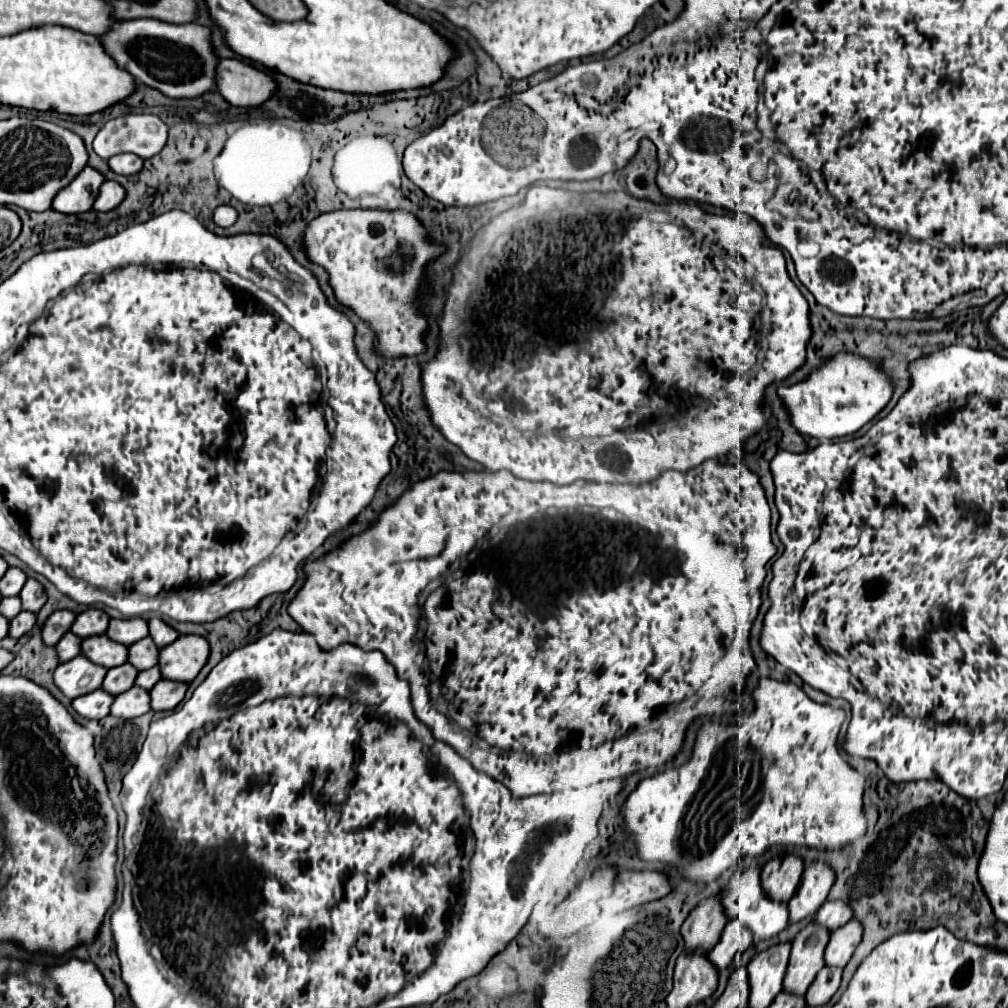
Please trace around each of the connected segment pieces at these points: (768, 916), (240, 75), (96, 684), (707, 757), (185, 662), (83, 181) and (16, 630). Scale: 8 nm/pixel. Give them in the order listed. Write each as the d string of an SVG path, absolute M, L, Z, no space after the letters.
M751 865L749 869L743 871L741 879L731 879L727 889L721 895L721 903L725 907L725 913L729 919L741 919L753 933L753 941L763 941L779 935L787 923L789 923L789 907L785 901L773 901L767 897L767 893L761 887L761 867Z
M221 59L217 67L217 91L235 107L259 107L277 91L277 83L265 71L239 59Z
M77 655L75 659L61 663L55 671L55 685L69 697L81 697L101 687L107 669L91 663L85 655Z
M773 679L759 681L759 685L755 689L755 701L757 701L755 713L747 713L745 717L741 717L737 727L723 727L717 723L703 725L699 731L695 749L693 749L693 757L687 765L677 767L677 769L665 769L663 773L643 779L637 785L637 789L629 795L625 807L623 807L625 827L631 833L631 839L635 841L637 853L643 861L665 861L680 869L685 877L709 883L709 881L717 879L723 871L727 871L733 863L737 863L739 857L761 855L771 845L793 845L795 843L795 845L809 845L809 847L823 847L823 849L839 849L845 843L853 843L855 839L865 835L865 815L861 809L865 777L859 771L853 771L841 759L841 755L837 751L837 735L839 735L841 723L845 721L845 713L841 709L831 709L829 705L819 705L819 703L811 701L793 683L783 683L783 681L773 681Z
M181 635L177 641L161 649L159 667L165 679L193 681L205 667L209 657L209 643L199 635Z
M85 167L77 175L77 179L73 179L73 183L57 195L57 199L53 201L53 209L57 209L59 213L85 213L85 211L89 211L99 195L99 187L103 181L105 181L105 177L97 169Z
M21 611L17 617L13 617L13 619L11 619L9 637L15 637L15 639L19 639L19 637L27 635L27 633L33 629L35 621L37 621L37 617L35 617L35 615L31 615L29 611Z

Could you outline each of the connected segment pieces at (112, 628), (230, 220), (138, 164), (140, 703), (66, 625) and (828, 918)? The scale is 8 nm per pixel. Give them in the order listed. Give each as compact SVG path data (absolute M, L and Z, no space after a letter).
M133 617L133 619L111 619L109 623L109 629L107 629L107 635L109 639L117 641L117 643L123 643L123 645L133 645L137 643L139 639L147 637L149 635L149 629L147 629L147 621L141 619L141 617Z
M220 205L214 211L213 221L219 227L231 227L237 221L237 211L229 205Z
M133 153L115 155L107 163L117 175L135 175L135 173L139 173L143 169L143 159L133 155Z
M135 685L135 687L131 687L125 693L115 697L111 713L121 717L121 719L133 719L133 717L139 717L151 709L149 701L151 701L149 691Z
M55 611L43 625L43 639L47 645L57 645L57 641L71 629L75 619L73 611Z
M825 901L815 915L815 921L821 923L823 927L829 927L829 931L839 929L851 919L853 919L853 909L843 901Z

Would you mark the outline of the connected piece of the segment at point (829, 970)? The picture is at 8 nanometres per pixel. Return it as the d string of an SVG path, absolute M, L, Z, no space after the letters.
M825 965L825 967L817 973L815 981L811 983L811 987L809 987L807 993L805 993L807 1005L809 1005L809 1007L825 1005L825 1003L835 995L835 991L839 989L841 973L843 973L841 967L827 967L827 965Z

